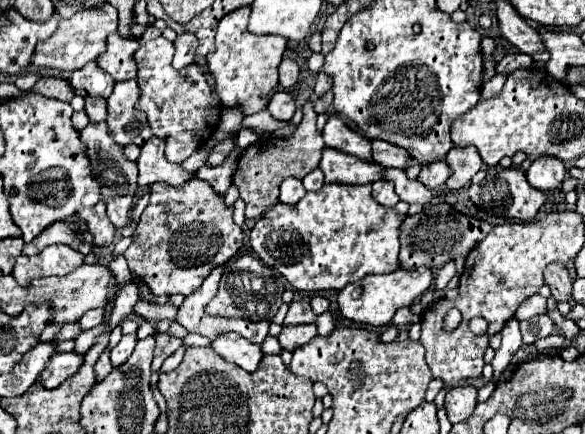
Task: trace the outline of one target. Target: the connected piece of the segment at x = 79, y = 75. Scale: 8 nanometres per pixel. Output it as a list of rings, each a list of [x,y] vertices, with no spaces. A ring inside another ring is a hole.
[[[87,63],[81,71],[75,71],[75,73],[69,73],[67,77],[63,77],[65,81],[69,81],[71,87],[75,89],[83,89],[87,91],[87,95],[93,95],[93,97],[103,97],[107,99],[113,91],[113,77],[111,75],[105,75],[105,71],[101,71],[97,67],[97,63]]]

